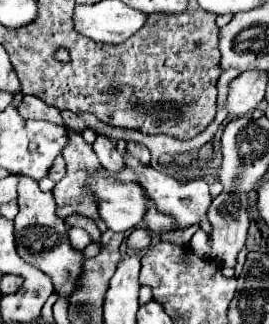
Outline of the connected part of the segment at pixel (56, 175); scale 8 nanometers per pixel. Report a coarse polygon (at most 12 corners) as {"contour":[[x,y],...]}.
{"contour":[[62,156],[54,160],[48,178],[60,182],[66,174],[66,162]]}

